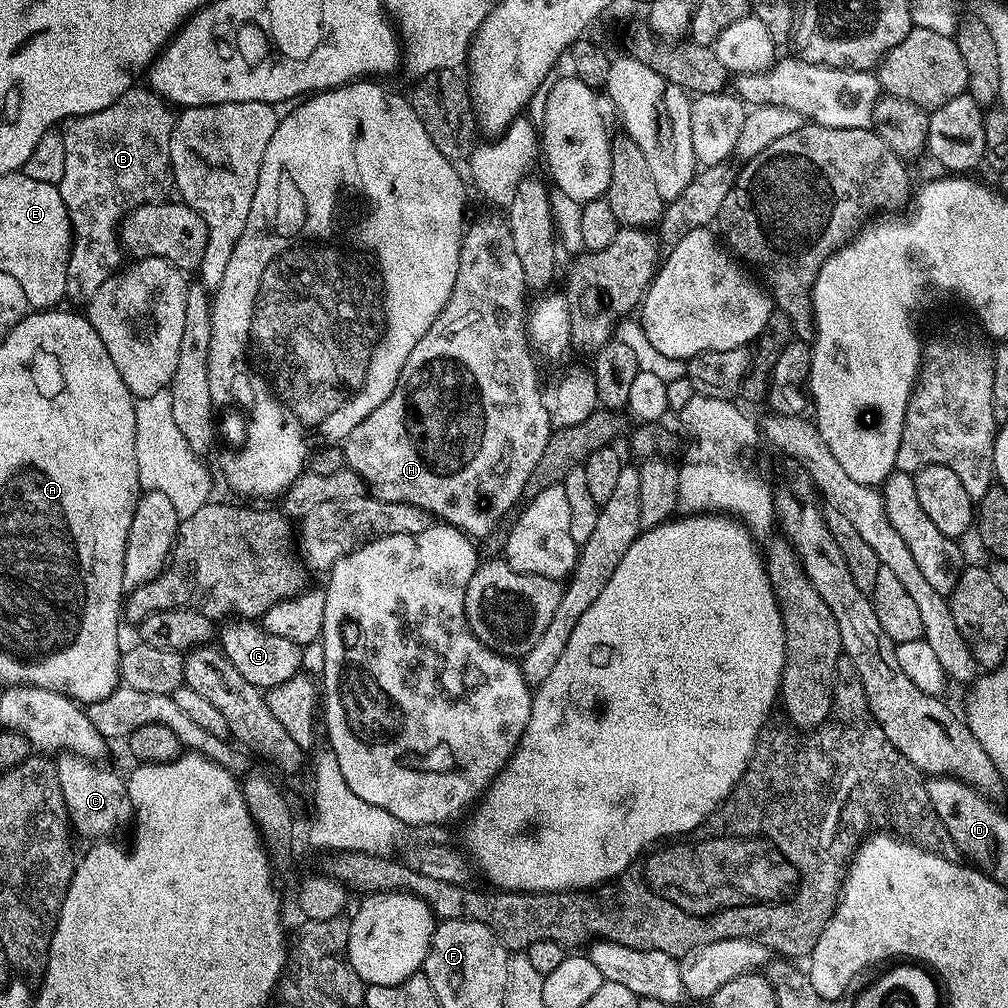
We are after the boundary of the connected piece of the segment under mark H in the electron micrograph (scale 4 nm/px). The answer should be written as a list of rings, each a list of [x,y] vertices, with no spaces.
[[[484,212],[476,221],[469,223],[464,230],[464,236],[460,239],[460,253],[458,254],[458,274],[454,278],[454,290],[450,294],[450,298],[446,302],[446,306],[442,310],[442,314],[438,314],[438,318],[434,318],[434,322],[430,326],[430,330],[426,330],[426,334],[422,334],[418,346],[414,346],[414,350],[410,350],[410,358],[406,358],[406,366],[402,366],[402,374],[398,374],[398,382],[394,386],[394,390],[390,394],[390,398],[386,398],[386,402],[382,402],[382,406],[378,406],[378,410],[374,410],[370,414],[366,414],[366,418],[362,418],[362,422],[358,422],[358,426],[354,426],[354,430],[350,430],[350,434],[342,441],[342,447],[345,454],[345,465],[352,468],[364,480],[365,489],[376,499],[382,502],[396,502],[398,504],[409,504],[410,506],[418,506],[422,511],[428,513],[429,516],[437,521],[445,524],[453,524],[460,532],[466,533],[473,538],[487,538],[497,531],[496,527],[500,524],[500,519],[511,510],[517,507],[516,502],[520,495],[525,495],[528,487],[528,479],[530,474],[534,474],[534,466],[538,466],[538,458],[542,458],[542,450],[546,450],[546,442],[552,437],[554,425],[552,422],[552,413],[549,405],[546,403],[546,396],[540,393],[540,386],[536,378],[536,366],[532,362],[534,357],[533,349],[528,343],[528,325],[526,323],[526,300],[524,304],[524,291],[526,285],[524,283],[524,275],[522,274],[522,262],[518,259],[518,253],[514,251],[514,237],[510,235],[510,226],[508,225],[507,215],[496,212]]]

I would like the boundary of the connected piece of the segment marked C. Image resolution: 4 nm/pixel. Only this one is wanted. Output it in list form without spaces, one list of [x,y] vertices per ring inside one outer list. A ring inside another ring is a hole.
[[[63,751],[55,757],[58,770],[58,780],[61,783],[62,794],[65,796],[65,806],[68,808],[68,819],[71,827],[81,832],[88,842],[100,842],[116,828],[116,819],[120,816],[120,806],[126,802],[126,780],[123,775],[119,776],[112,768],[100,764],[99,759],[86,756],[75,756],[72,752]]]

